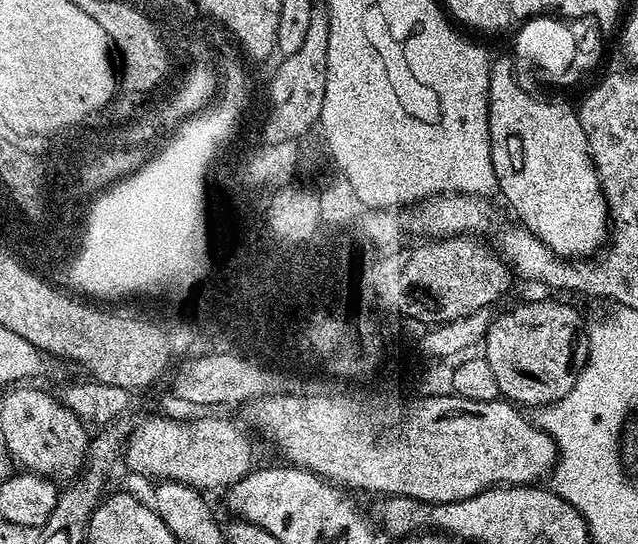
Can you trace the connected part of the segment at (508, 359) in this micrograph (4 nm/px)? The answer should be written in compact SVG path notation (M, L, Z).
M523 303L508 315L492 318L481 351L496 378L500 396L524 408L538 409L573 389L579 368L587 360L587 333L578 309L567 303Z

